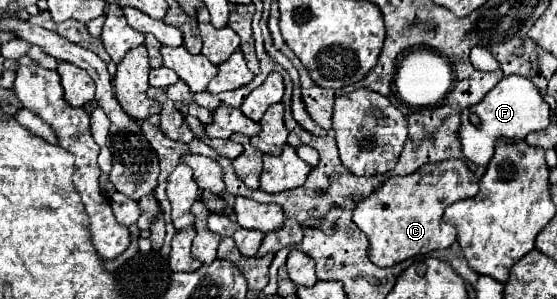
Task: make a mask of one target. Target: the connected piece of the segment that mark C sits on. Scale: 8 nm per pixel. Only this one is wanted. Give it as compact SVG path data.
M443 160L425 164L407 176L389 176L367 198L353 208L353 222L367 236L367 256L377 266L395 266L407 258L449 248L455 242L455 228L443 222L443 210L463 198L477 194L477 176L463 160Z

